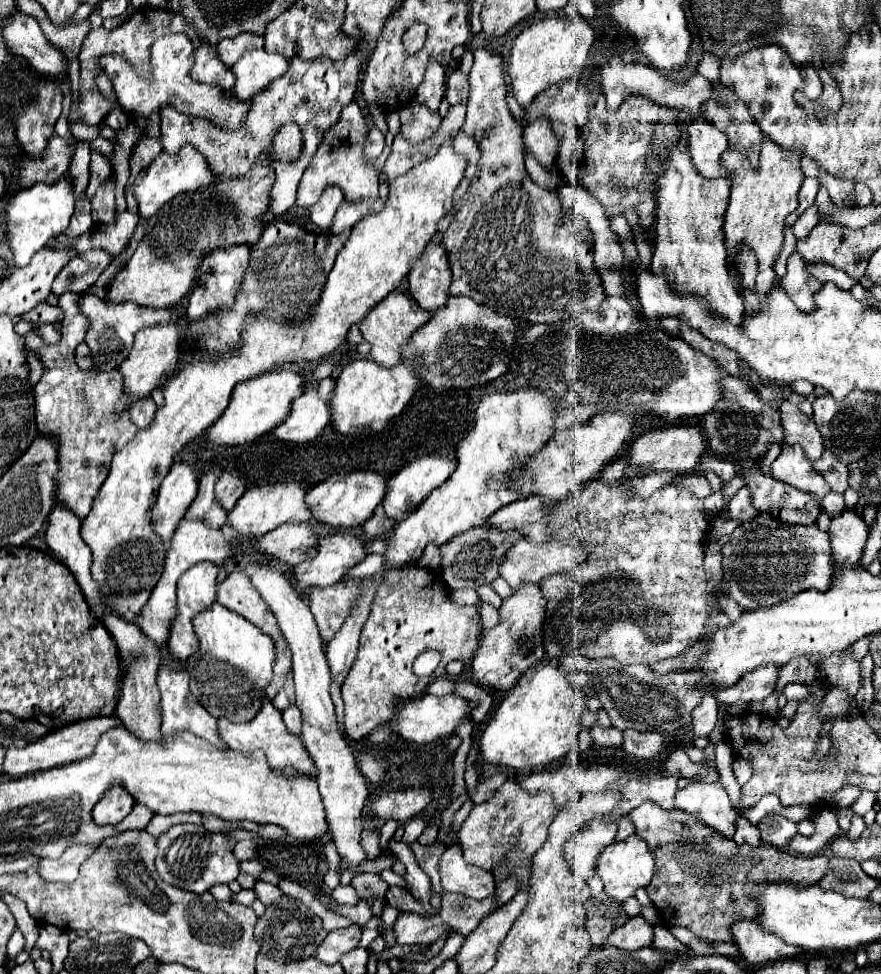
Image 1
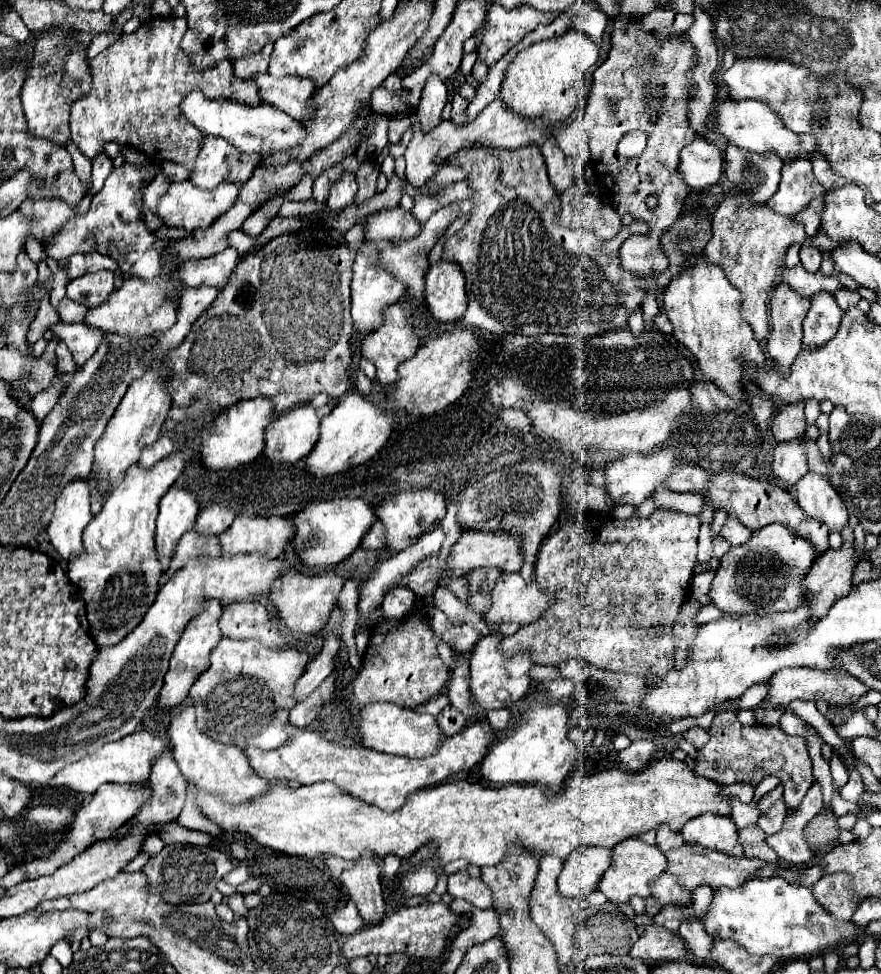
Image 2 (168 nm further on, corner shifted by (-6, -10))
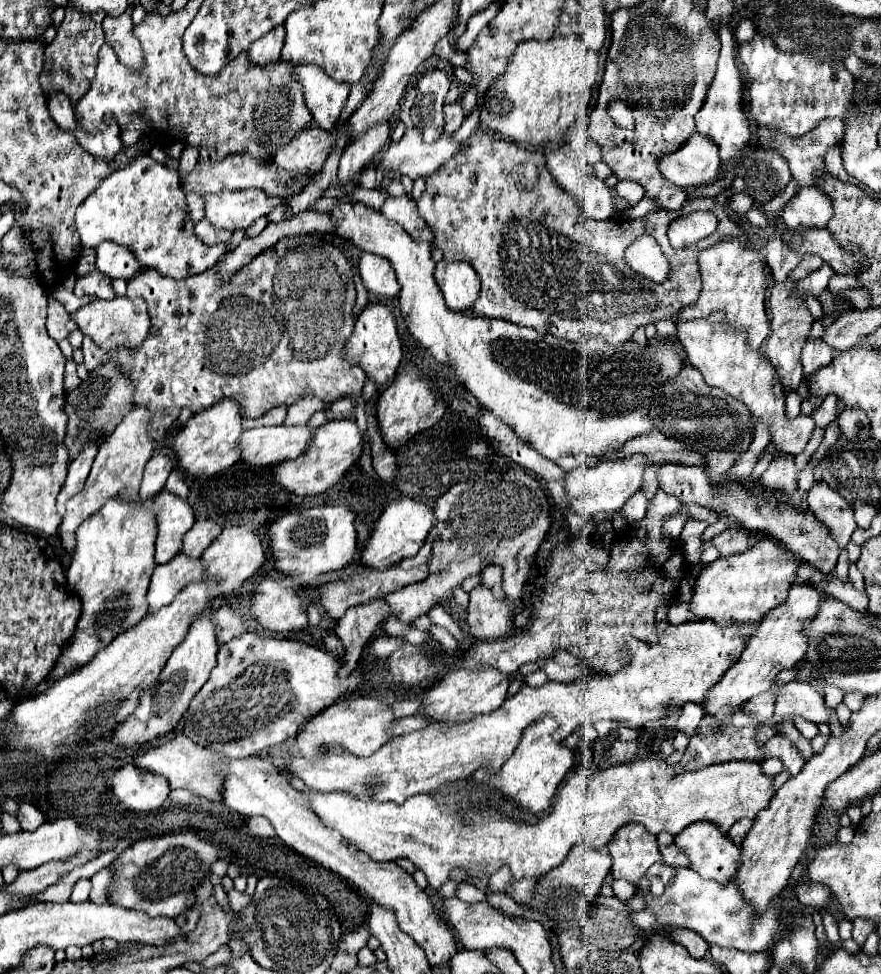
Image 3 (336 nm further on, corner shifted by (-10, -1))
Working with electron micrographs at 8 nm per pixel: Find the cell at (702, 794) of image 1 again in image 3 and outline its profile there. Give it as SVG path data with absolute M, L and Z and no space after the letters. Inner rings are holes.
M696 821L690 827L682 829L682 833L678 833L674 837L674 843L688 855L690 859L690 867L694 867L704 879L714 879L714 881L730 881L734 877L734 873L738 871L740 863L740 847L736 847L730 837L726 833L722 833L718 829L716 823L712 821Z

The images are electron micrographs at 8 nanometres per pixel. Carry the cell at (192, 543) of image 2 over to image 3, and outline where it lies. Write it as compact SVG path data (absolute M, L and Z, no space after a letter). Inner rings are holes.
M178 553L170 563L160 565L154 569L152 583L148 589L148 611L156 611L162 605L168 605L170 599L182 589L182 585L188 585L190 581L198 581L204 575L202 557L188 557L186 553Z

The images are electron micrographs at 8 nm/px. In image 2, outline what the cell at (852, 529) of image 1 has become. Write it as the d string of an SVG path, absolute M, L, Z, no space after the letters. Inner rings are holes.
M842 544L840 550L828 550L824 556L814 560L802 586L806 586L806 600L814 602L814 618L822 618L834 598L842 598L852 590L852 574L856 568L852 544Z

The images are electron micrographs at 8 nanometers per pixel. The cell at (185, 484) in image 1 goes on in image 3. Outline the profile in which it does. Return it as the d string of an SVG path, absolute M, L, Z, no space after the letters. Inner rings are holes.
M166 489L154 497L154 511L158 519L156 563L164 565L182 549L182 537L194 525L196 517L192 505L186 499Z

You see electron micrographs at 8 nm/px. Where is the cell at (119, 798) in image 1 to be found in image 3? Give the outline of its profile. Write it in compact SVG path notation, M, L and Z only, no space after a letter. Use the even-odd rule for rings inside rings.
M130 765L118 769L112 779L112 795L124 809L136 813L158 811L168 793L170 787L166 781L162 781L162 777L154 777L154 773L142 773L142 769L130 769Z

